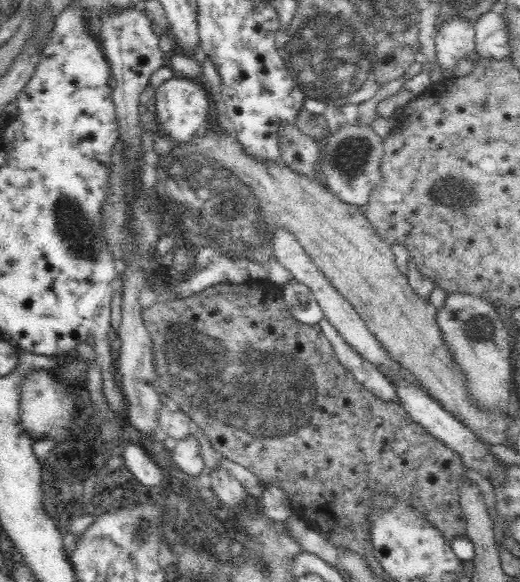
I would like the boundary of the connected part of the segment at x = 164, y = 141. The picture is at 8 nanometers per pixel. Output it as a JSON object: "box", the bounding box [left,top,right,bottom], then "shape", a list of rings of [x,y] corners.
{"box":[153,75,212,158],"shape":[[[182,75],[172,76],[159,88],[156,88],[156,119],[157,124],[167,137],[156,139],[153,147],[155,152],[163,158],[172,149],[175,142],[190,141],[192,137],[202,130],[209,119],[212,118],[211,111],[208,112],[212,101],[208,88],[194,79]]]}

